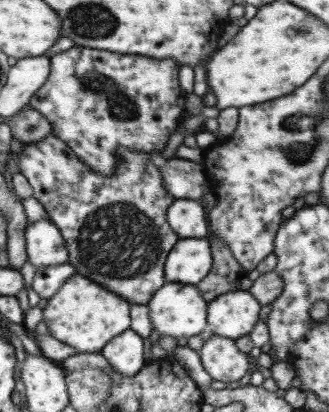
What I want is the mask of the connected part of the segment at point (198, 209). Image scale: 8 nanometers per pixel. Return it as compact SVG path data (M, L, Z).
M174 199L165 218L179 238L207 238L210 235L206 208L198 200Z

